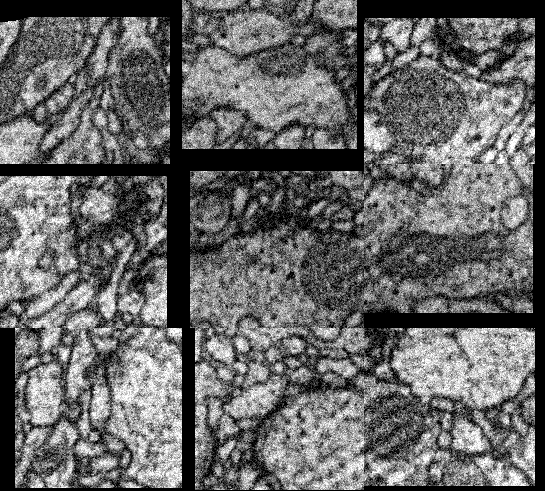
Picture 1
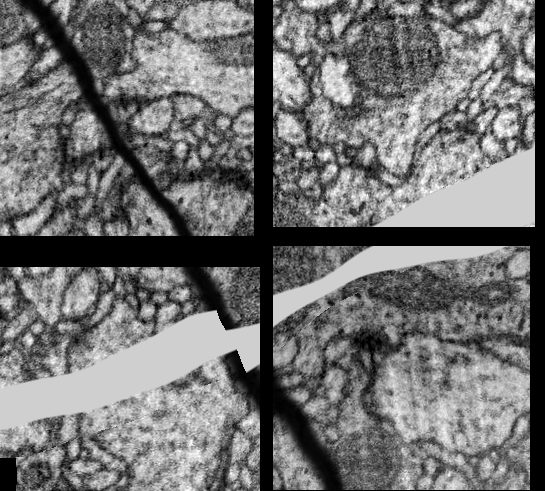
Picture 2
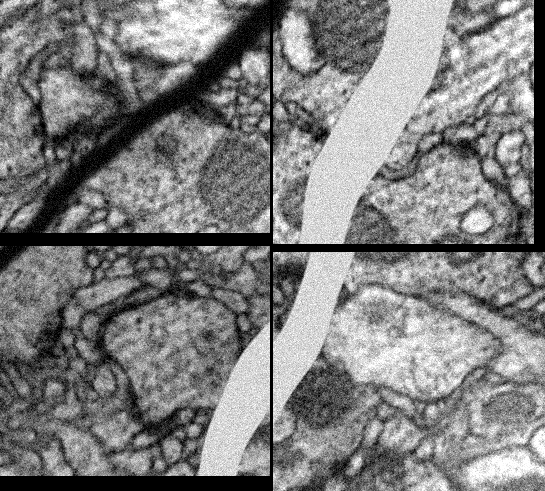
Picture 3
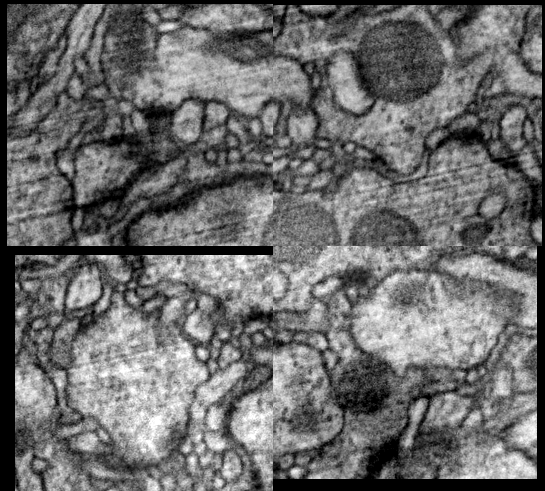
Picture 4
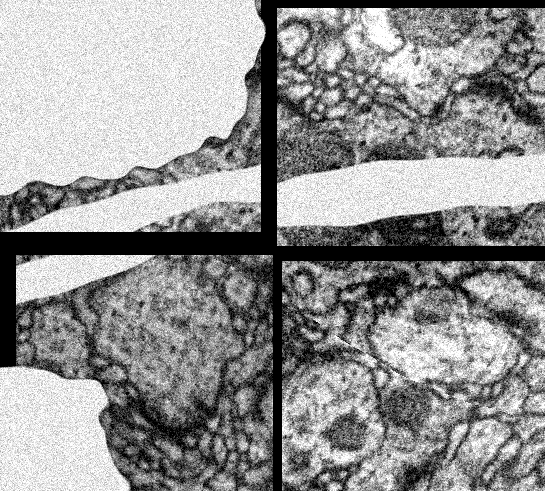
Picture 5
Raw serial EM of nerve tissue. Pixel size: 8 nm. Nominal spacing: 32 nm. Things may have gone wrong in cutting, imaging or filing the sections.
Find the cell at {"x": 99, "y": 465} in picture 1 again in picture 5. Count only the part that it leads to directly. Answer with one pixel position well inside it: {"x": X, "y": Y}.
{"x": 116, "y": 395}

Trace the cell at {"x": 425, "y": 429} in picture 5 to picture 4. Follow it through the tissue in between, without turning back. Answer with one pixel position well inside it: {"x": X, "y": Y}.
{"x": 375, "y": 403}

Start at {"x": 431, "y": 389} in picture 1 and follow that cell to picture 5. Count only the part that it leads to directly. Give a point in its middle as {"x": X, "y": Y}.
{"x": 428, "y": 336}

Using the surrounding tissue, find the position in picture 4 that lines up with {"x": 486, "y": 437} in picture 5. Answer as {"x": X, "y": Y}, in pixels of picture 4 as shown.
{"x": 446, "y": 413}

